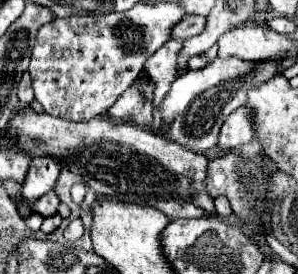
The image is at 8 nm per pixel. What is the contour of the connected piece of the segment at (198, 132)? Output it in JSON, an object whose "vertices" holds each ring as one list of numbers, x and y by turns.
{"vertices":[[239,57,213,59,203,69,185,71,177,77,163,101,161,109,153,111,153,131,161,135,161,119,171,123,171,129,165,133,167,139,183,145,189,151,203,153,205,149,217,145,219,129,227,115,237,107,247,103,247,93,253,87,263,85,281,73,281,61,239,61]]}

